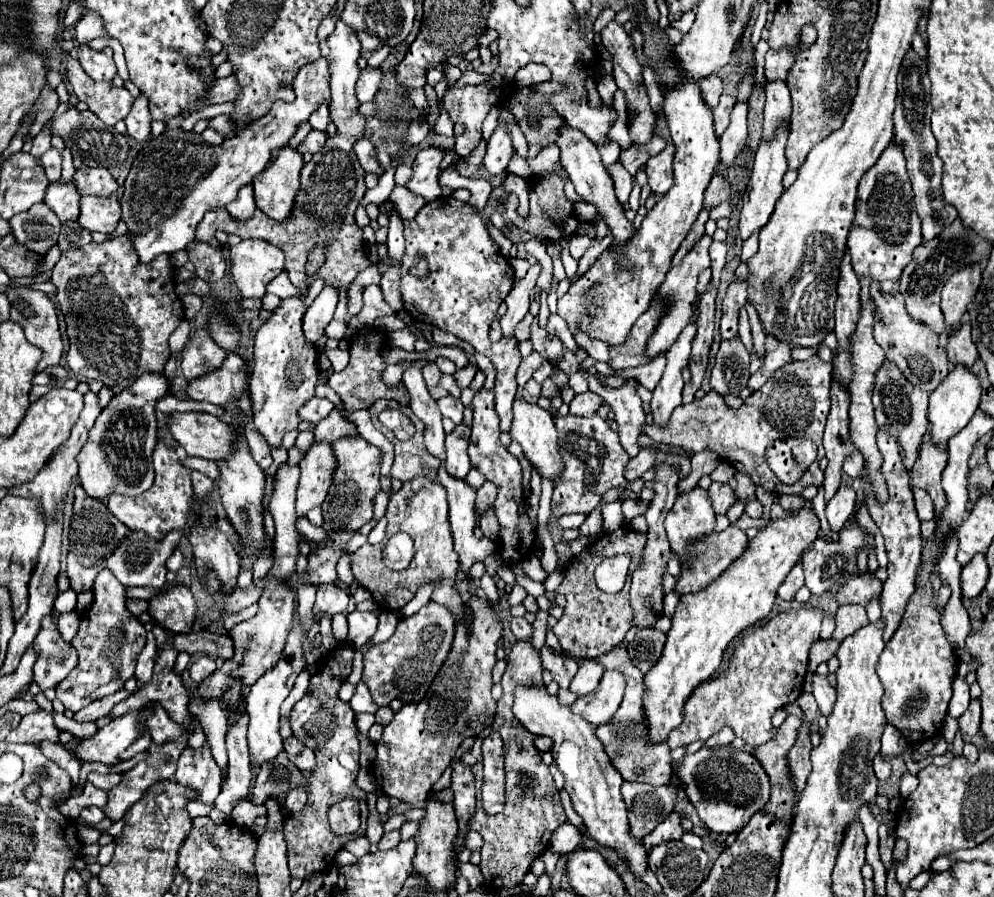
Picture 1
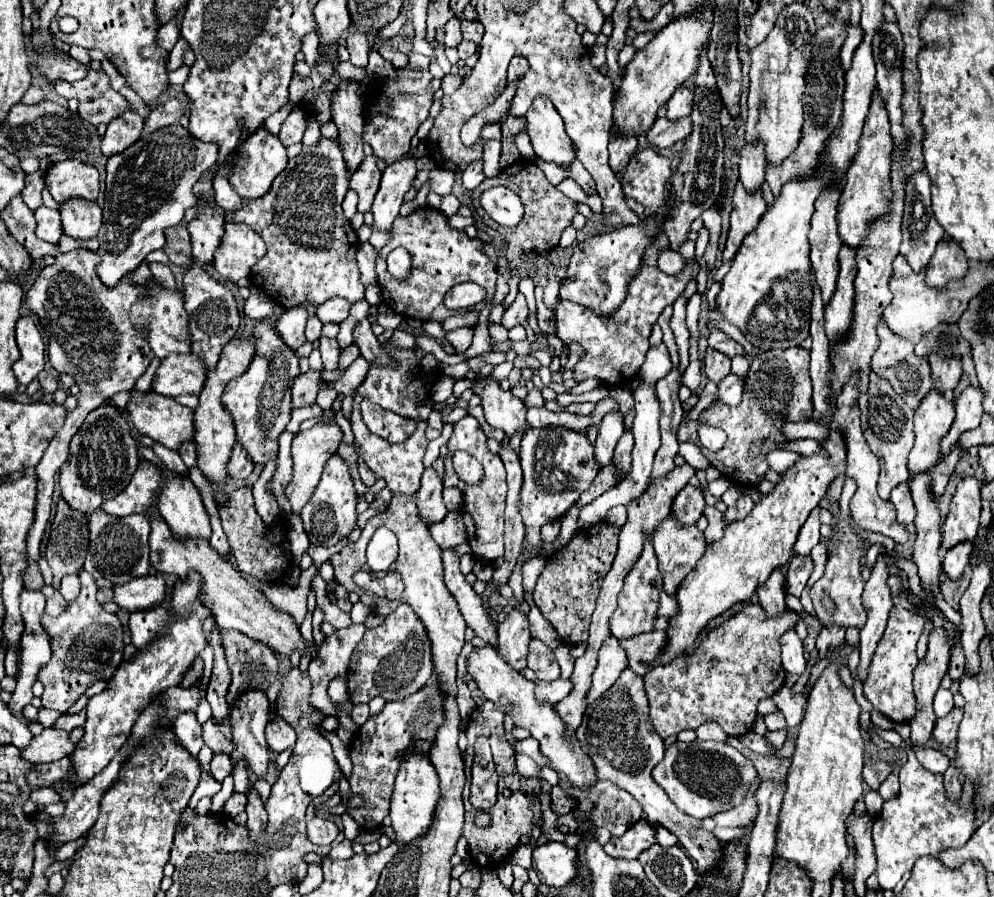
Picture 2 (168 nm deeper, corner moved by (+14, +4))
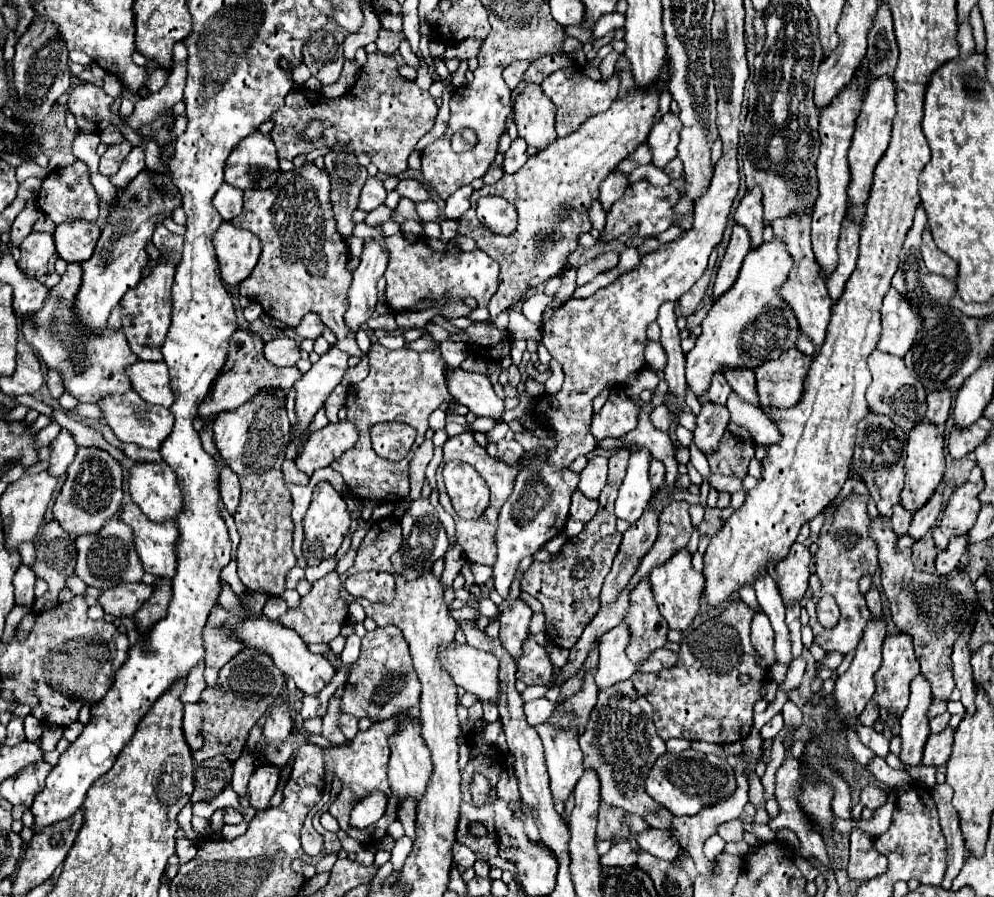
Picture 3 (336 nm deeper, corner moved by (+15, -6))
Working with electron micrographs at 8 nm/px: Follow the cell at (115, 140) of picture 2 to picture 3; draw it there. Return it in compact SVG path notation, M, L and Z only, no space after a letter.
M123 139L123 141L117 143L117 145L109 145L109 149L105 151L105 155L101 157L99 171L101 171L103 175L107 175L107 177L115 175L115 173L119 171L119 167L121 167L123 159L127 157L127 153L129 153L131 149L133 149L133 145L131 145L127 139Z

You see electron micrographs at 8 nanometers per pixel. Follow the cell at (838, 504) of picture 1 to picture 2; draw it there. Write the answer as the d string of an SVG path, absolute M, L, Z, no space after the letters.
M816 507L816 509L808 515L806 523L802 525L800 535L798 535L798 541L796 541L796 545L794 545L794 555L810 555L810 549L818 543L818 539L820 539L820 531L818 531L818 529L820 529L818 511L820 511L820 507Z

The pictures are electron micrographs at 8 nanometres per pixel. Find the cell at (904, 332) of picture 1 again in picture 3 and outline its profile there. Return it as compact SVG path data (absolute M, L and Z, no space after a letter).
M875 349L869 355L869 371L873 375L873 381L867 389L867 403L871 411L895 417L897 425L903 427L905 433L925 419L925 389L915 375L909 375L909 369L901 357Z

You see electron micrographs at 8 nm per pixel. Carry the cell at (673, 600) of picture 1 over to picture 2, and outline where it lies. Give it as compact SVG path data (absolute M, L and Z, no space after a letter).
M664 590L660 591L658 615L672 618L678 613L678 604L674 596L668 595Z

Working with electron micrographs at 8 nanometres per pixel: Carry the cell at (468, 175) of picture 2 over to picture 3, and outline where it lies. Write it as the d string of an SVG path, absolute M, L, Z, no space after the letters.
M471 185L459 187L459 189L447 199L443 217L445 217L445 219L459 219L459 217L469 209L469 197L471 197L471 193L473 193L473 187L471 187Z

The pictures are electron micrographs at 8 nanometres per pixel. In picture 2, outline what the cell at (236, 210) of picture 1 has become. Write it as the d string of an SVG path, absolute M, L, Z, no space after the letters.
M214 177L214 193L216 203L226 211L238 211L240 209L240 197L234 191L234 187L228 183L226 177Z

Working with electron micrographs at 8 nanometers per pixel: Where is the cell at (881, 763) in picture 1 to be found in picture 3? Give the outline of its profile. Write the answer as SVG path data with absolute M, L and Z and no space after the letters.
M867 785L867 787L863 787L863 791L861 791L861 803L865 805L865 807L869 807L869 809L877 809L877 807L881 807L883 803L887 801L887 793L879 787L879 785Z

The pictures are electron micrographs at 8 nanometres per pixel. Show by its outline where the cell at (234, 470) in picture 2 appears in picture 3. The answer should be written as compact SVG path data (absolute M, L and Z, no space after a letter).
M223 467L221 475L219 475L219 493L221 493L221 499L223 499L225 507L229 509L229 513L235 513L235 509L237 509L239 491L241 491L241 485L239 485L237 475L229 467Z

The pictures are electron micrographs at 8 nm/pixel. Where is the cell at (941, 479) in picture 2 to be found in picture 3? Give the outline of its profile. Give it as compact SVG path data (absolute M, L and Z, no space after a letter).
M935 491L935 493L931 495L931 499L929 499L921 509L917 509L917 511L913 513L913 523L911 523L911 527L909 527L909 535L911 535L915 541L921 539L921 537L935 525L937 517L939 517L939 511L941 511L941 501L943 501L941 493Z

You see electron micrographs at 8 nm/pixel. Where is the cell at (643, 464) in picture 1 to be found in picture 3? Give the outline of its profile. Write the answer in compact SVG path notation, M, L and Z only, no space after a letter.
M575 491L571 497L571 511L569 517L573 521L583 521L589 523L589 519L597 513L599 501L597 499L585 499L585 495L581 495L581 491Z

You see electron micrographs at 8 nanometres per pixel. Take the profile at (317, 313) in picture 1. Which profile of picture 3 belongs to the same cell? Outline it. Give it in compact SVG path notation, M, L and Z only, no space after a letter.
M281 335L275 337L273 341L265 343L265 357L279 367L295 365L301 359L301 349L297 347L297 341L293 337Z

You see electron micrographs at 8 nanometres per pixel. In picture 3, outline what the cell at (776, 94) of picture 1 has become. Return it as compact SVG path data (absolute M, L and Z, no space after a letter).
M761 187L747 189L737 211L735 221L745 225L751 233L751 247L759 247L763 243L763 211L761 211Z

